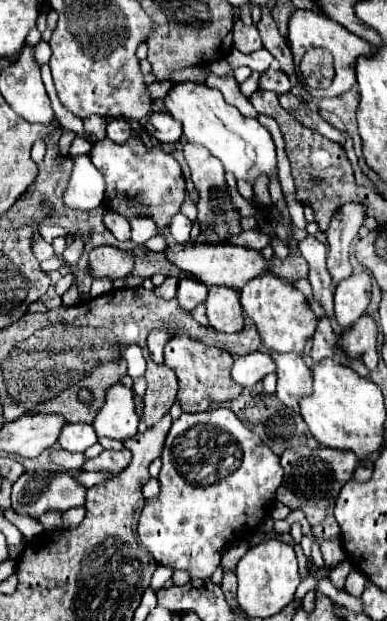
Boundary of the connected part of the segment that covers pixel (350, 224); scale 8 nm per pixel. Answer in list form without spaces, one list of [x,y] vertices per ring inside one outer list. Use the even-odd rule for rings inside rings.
[[[345,204],[343,212],[335,212],[331,226],[327,230],[327,270],[333,278],[333,286],[337,286],[343,278],[351,276],[349,264],[349,246],[353,238],[359,234],[365,220],[365,206],[363,204]]]

